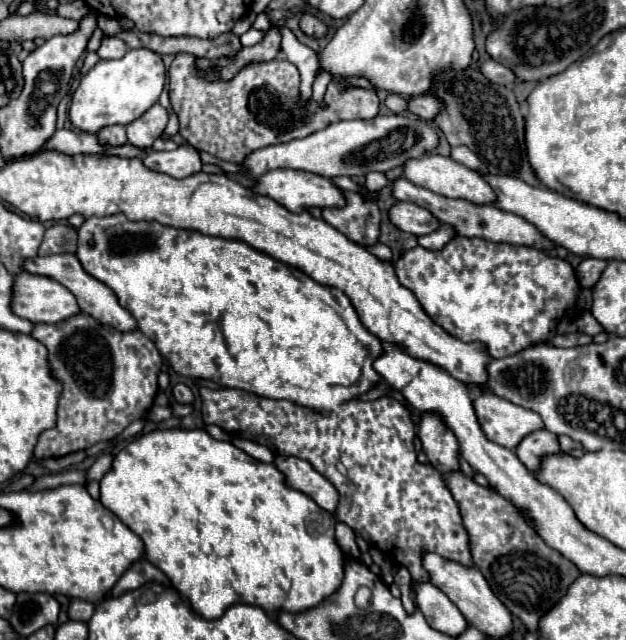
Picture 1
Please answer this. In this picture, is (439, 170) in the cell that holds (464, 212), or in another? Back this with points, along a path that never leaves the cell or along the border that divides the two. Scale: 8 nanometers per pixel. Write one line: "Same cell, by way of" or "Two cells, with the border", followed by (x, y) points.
Two cells, with the border (402, 176), (419, 187), (425, 187), (429, 191), (434, 191), (451, 199), (466, 199), (476, 204), (492, 204)

